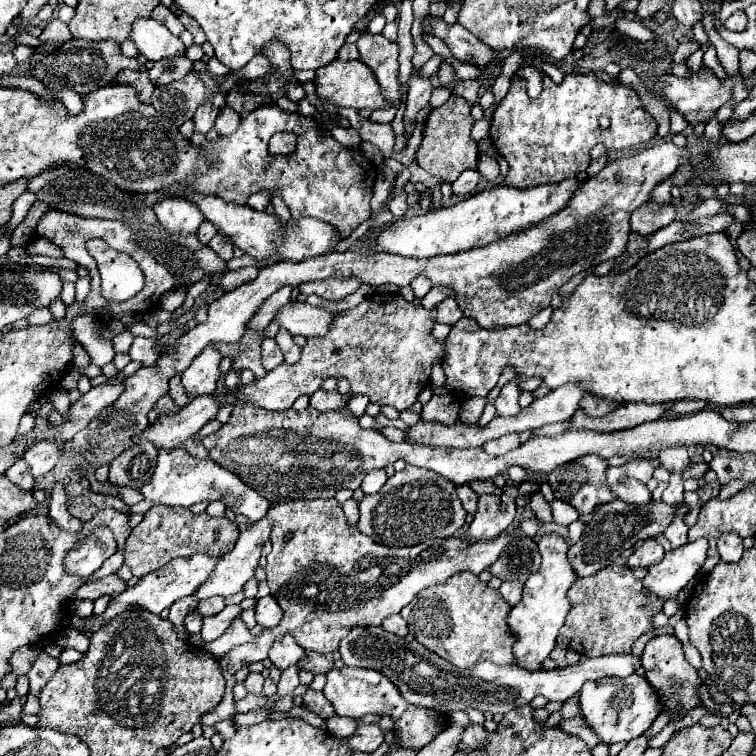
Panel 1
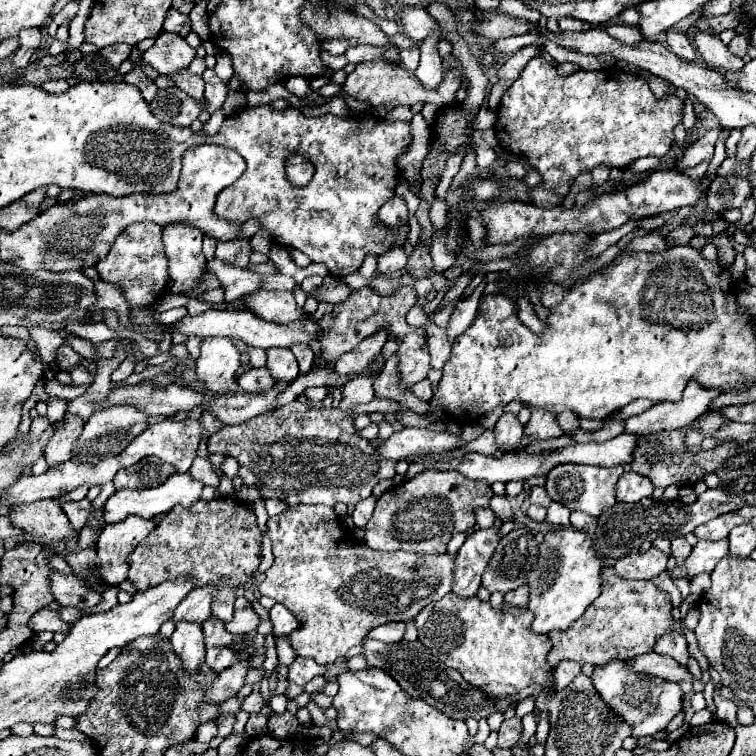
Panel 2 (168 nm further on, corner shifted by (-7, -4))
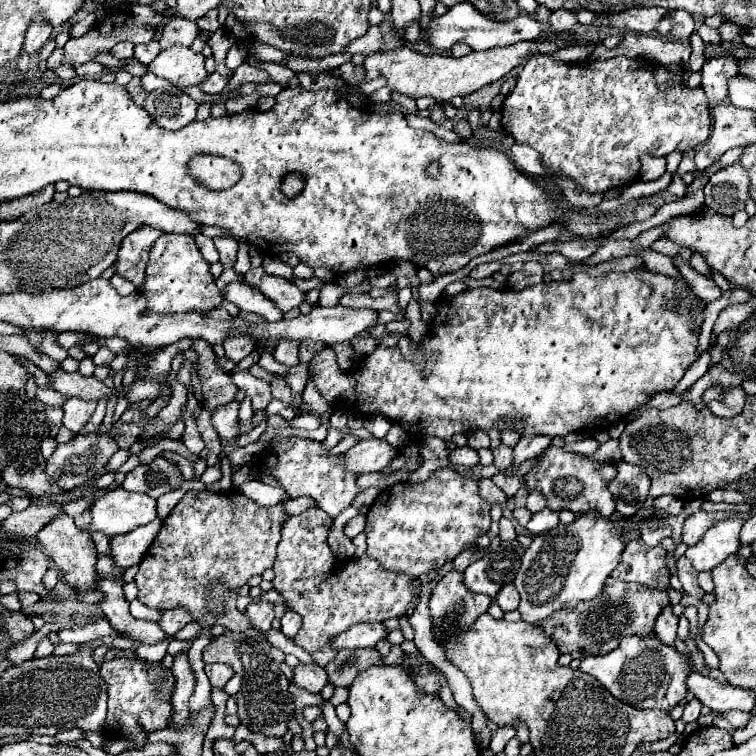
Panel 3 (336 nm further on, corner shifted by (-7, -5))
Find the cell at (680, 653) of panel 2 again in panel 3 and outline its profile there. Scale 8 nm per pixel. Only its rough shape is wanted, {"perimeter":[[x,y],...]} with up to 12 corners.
{"perimeter":[[664,607],[654,625],[662,643],[674,645],[678,617]]}

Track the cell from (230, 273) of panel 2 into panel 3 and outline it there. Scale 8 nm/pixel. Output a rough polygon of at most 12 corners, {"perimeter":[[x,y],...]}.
{"perimeter":[[262,267],[244,275],[282,313],[298,309],[306,295],[292,281],[268,275]]}

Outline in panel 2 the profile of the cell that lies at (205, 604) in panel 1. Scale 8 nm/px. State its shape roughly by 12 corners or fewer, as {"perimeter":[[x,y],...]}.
{"perimeter":[[220,496],[170,510],[128,556],[148,590],[180,575],[224,576],[212,616],[258,568],[262,534],[242,502]]}

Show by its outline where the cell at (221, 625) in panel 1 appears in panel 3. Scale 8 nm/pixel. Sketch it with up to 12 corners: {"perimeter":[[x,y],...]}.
{"perimeter":[[266,601],[248,605],[246,615],[260,631],[268,631],[274,605]]}

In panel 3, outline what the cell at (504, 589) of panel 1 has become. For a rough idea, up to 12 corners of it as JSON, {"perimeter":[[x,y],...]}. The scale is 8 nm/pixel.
{"perimeter":[[514,583],[498,591],[496,603],[502,611],[518,609],[520,595]]}

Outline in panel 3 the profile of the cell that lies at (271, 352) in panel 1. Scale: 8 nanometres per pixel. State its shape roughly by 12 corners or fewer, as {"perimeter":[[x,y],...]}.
{"perimeter":[[280,339],[274,359],[286,367],[298,363],[300,341]]}

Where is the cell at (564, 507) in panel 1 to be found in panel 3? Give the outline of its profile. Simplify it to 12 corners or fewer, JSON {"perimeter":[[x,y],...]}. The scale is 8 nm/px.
{"perimeter":[[542,509],[526,523],[530,535],[558,525],[558,513]]}

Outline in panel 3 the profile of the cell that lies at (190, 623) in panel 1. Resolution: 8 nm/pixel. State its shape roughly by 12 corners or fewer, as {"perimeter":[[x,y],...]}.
{"perimeter":[[260,631],[220,635],[204,663],[242,679],[238,717],[284,737],[294,717],[290,681]]}

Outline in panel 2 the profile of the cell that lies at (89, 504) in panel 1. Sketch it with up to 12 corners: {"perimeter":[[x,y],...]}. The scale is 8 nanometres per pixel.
{"perimeter":[[64,502],[62,510],[76,532],[88,524],[92,502]]}

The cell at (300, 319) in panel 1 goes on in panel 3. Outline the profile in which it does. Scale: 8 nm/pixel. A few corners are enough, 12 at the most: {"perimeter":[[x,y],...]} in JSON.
{"perimeter":[[244,281],[230,283],[224,299],[242,311],[282,319],[282,311],[256,287]]}

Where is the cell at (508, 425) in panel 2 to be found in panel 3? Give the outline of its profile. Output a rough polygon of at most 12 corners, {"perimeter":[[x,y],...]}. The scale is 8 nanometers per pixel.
{"perimeter":[[512,447],[494,449],[494,465],[502,473],[512,465]]}

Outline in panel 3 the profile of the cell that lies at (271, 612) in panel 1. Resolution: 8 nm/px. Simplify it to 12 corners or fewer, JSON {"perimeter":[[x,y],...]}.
{"perimeter":[[294,611],[282,617],[282,633],[294,639],[302,627],[302,617]]}

